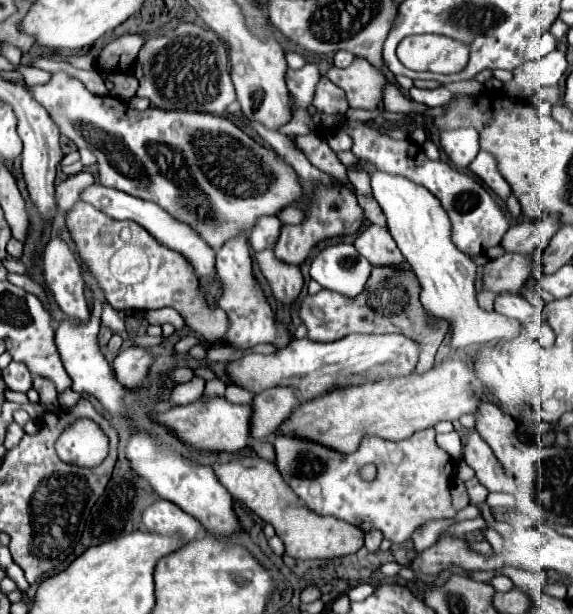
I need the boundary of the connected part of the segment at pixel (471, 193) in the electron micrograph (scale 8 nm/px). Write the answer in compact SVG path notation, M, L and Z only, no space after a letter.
M347 119L343 130L353 139L351 151L358 159L372 161L376 169L396 173L402 177L408 177L414 183L424 185L430 189L434 197L440 199L444 211L448 213L452 221L452 241L454 245L466 253L466 255L480 255L482 251L486 253L490 247L500 245L504 233L510 227L508 217L500 209L500 205L494 201L494 197L468 173L458 171L446 161L432 161L424 155L422 147L412 143L410 139L406 141L394 141L388 135L368 127L364 121Z

